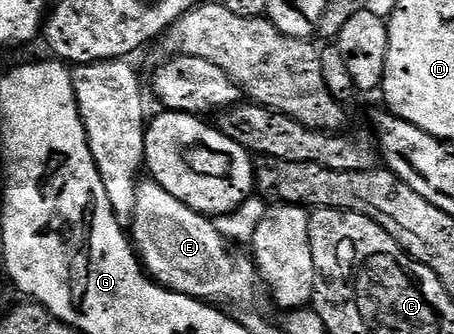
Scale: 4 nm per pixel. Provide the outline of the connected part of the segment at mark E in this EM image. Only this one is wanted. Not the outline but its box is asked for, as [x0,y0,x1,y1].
[133,179,261,303]

